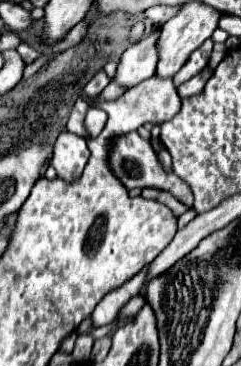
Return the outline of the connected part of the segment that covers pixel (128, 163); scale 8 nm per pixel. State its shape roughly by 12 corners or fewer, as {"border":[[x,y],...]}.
{"border":[[136,131],[116,141],[110,165],[126,189],[154,187],[192,207],[168,151]]}

